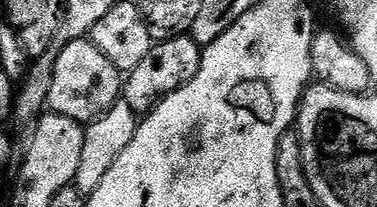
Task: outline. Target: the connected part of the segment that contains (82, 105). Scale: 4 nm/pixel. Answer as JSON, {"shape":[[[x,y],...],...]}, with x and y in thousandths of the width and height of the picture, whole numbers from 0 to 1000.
{"shape":[[[236,184],[204,193],[170,222],[170,242],[149,280],[138,435],[127,435],[130,536],[170,551],[170,570],[191,570],[210,589],[244,585],[286,536],[318,478],[326,401],[326,353],[313,348],[308,319],[297,319],[297,300],[286,300],[286,280],[276,280],[276,261],[265,261],[265,242],[255,242],[255,222]]]}

